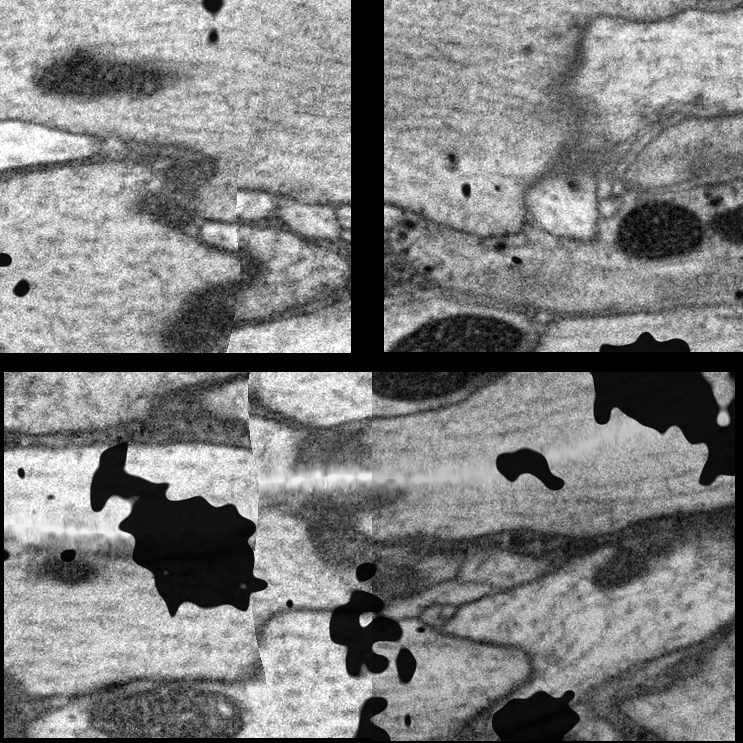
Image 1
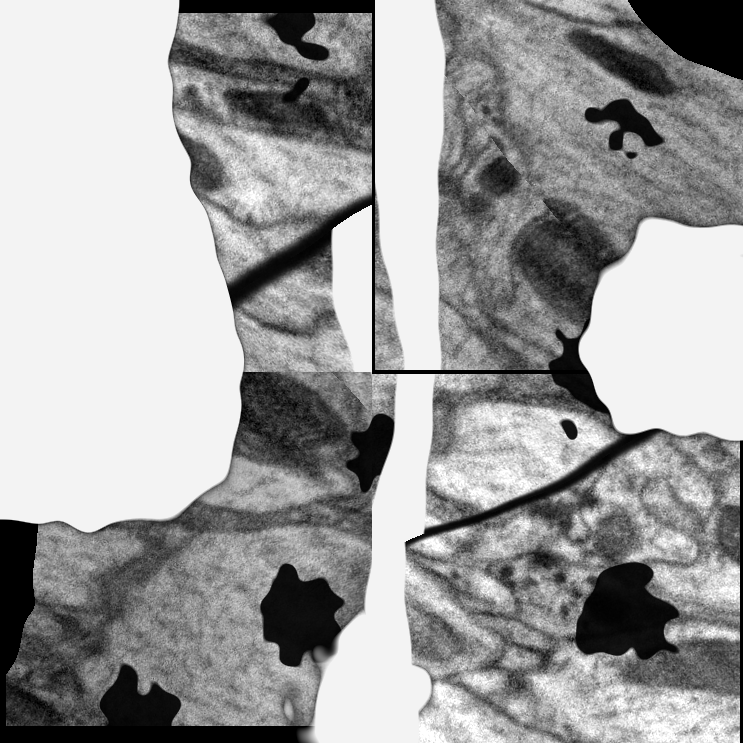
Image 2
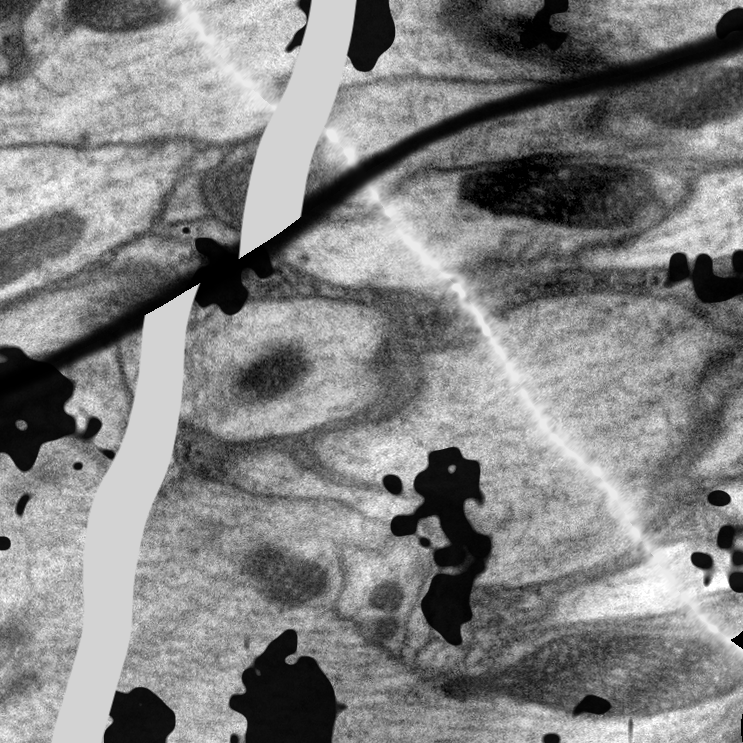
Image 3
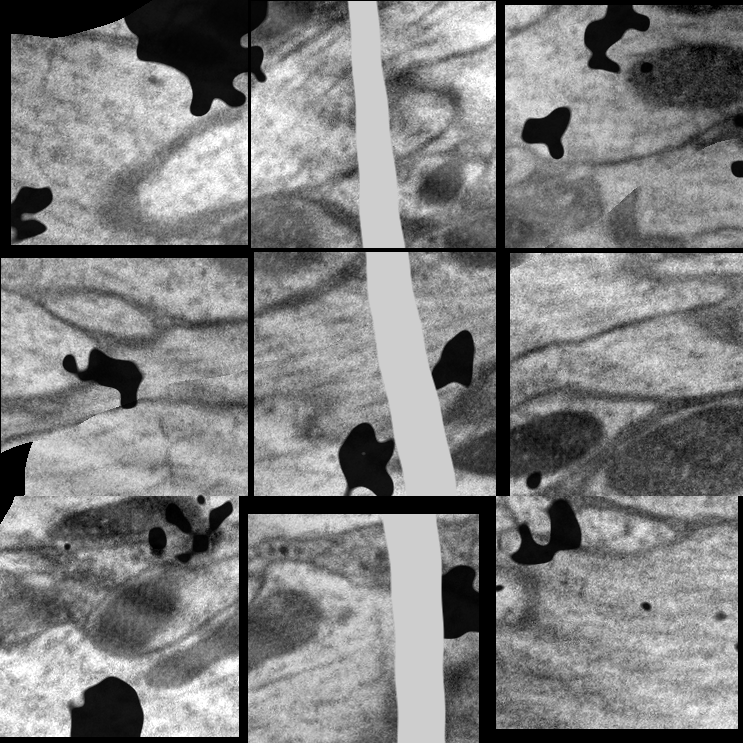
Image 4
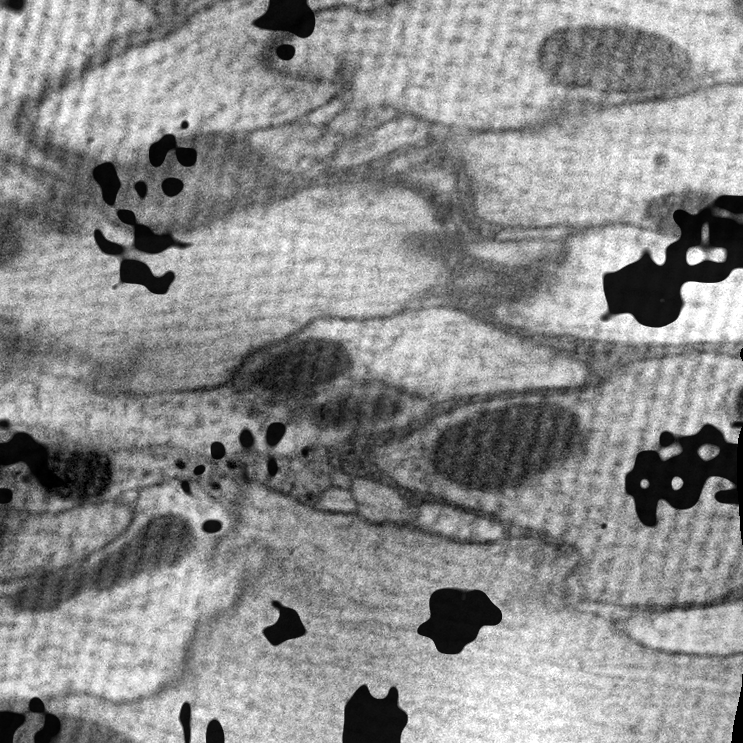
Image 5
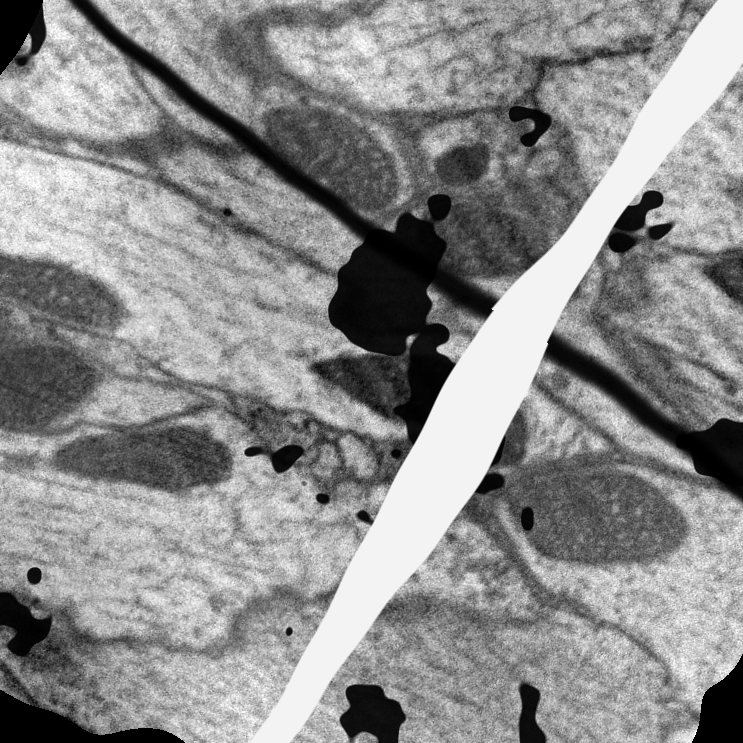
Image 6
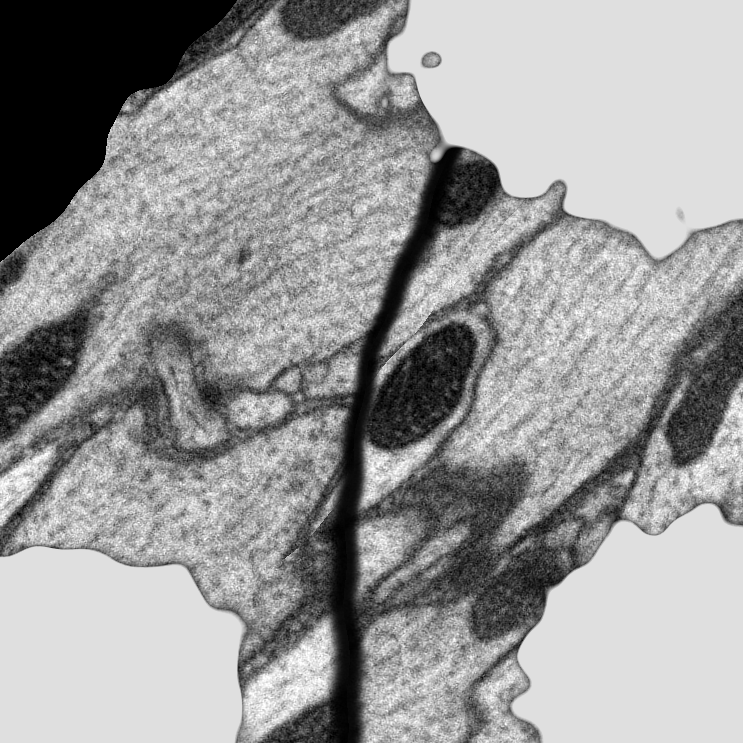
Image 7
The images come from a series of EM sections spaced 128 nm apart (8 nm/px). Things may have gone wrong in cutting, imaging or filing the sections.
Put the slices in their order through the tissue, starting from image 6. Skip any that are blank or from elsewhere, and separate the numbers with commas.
6, 4, 5, 1, 7, 3, 2

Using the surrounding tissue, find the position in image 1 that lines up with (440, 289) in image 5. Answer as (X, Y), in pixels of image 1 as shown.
(298, 449)

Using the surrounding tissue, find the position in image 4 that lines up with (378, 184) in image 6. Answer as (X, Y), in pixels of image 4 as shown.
(338, 241)

